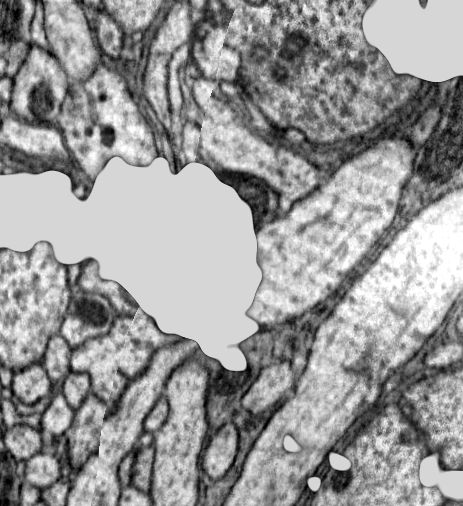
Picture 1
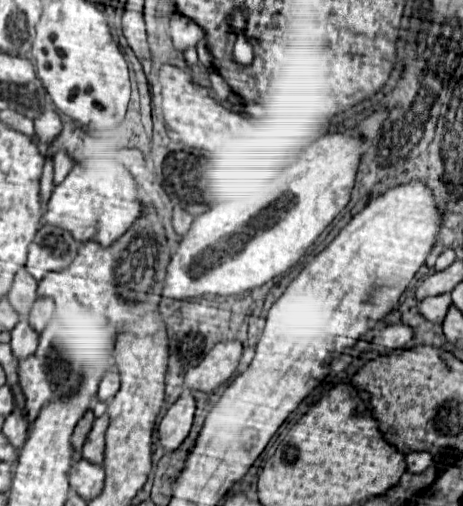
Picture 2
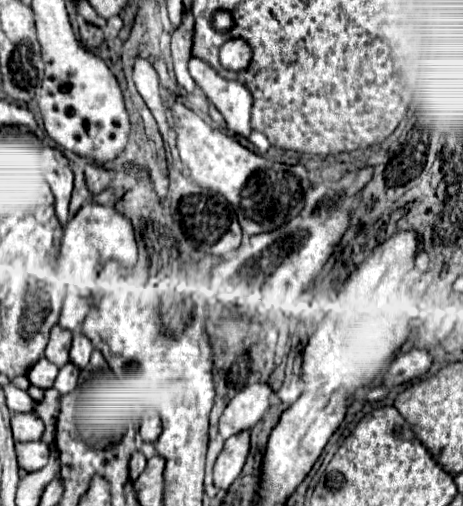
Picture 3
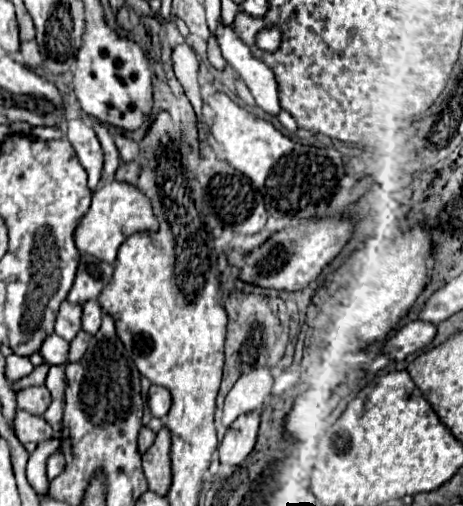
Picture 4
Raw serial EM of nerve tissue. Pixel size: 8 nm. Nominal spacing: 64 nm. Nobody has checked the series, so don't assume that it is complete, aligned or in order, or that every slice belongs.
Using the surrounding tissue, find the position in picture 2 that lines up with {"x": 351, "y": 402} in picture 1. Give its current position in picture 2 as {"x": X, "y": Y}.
{"x": 301, "y": 380}

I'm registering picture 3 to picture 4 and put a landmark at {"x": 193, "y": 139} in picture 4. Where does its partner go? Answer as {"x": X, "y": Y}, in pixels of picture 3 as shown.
{"x": 163, "y": 159}

